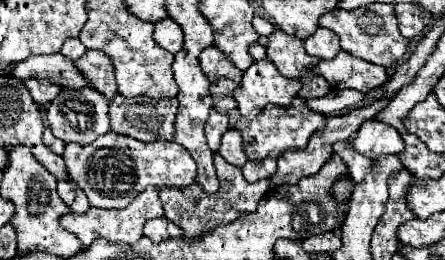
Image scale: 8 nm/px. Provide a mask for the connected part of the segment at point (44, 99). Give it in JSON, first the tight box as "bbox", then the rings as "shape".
{"bbox":[24,80,62,106],"shape":[[[24,80],[24,86],[28,88],[32,100],[38,104],[38,106],[44,106],[48,104],[50,100],[54,100],[58,96],[58,92],[62,90],[60,86],[48,82],[48,80]]]}

